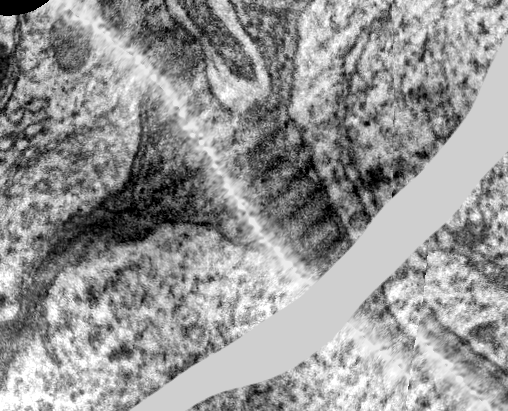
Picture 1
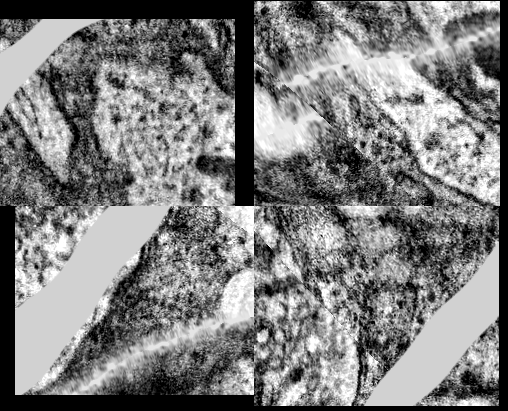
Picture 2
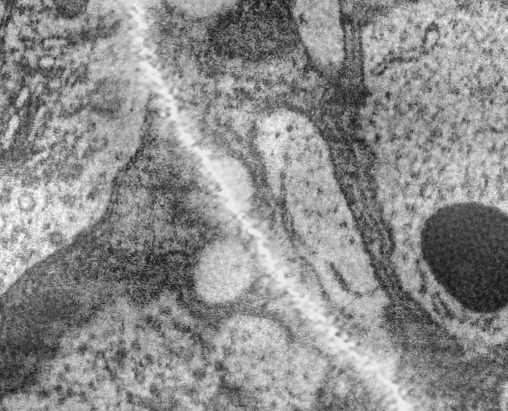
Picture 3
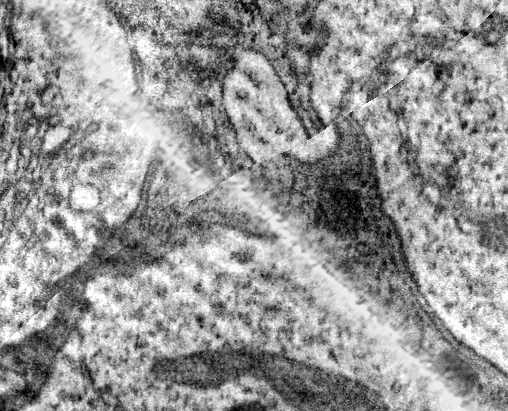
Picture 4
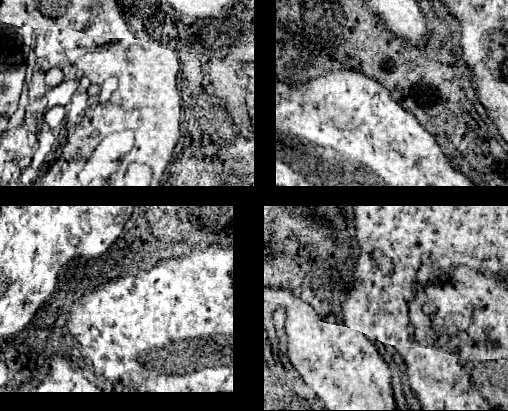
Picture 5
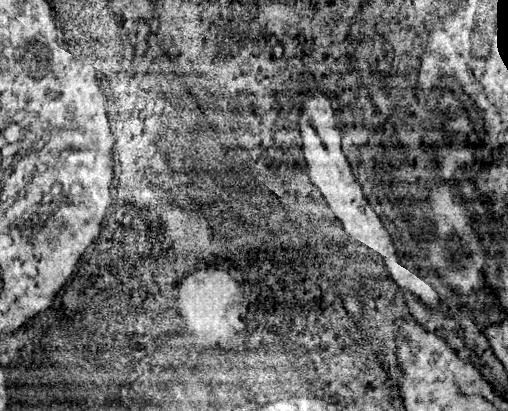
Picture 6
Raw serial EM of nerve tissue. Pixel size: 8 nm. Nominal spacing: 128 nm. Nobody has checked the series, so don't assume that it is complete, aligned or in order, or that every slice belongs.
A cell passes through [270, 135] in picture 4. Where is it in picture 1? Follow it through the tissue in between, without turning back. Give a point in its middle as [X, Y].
[196, 0]

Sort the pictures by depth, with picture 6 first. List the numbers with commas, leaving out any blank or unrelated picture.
6, 2, 3, 5, 4, 1

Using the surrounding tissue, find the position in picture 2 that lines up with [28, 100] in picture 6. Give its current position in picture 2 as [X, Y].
[261, 305]

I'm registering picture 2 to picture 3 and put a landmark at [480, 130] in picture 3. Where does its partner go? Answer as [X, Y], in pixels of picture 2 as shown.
[187, 139]

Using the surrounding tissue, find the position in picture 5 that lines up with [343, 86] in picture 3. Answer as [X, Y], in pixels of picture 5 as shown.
[361, 297]

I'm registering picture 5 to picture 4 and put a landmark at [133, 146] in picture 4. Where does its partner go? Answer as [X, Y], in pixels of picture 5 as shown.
[155, 116]

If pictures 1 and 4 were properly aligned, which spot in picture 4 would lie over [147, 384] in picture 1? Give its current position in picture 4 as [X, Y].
[168, 361]

